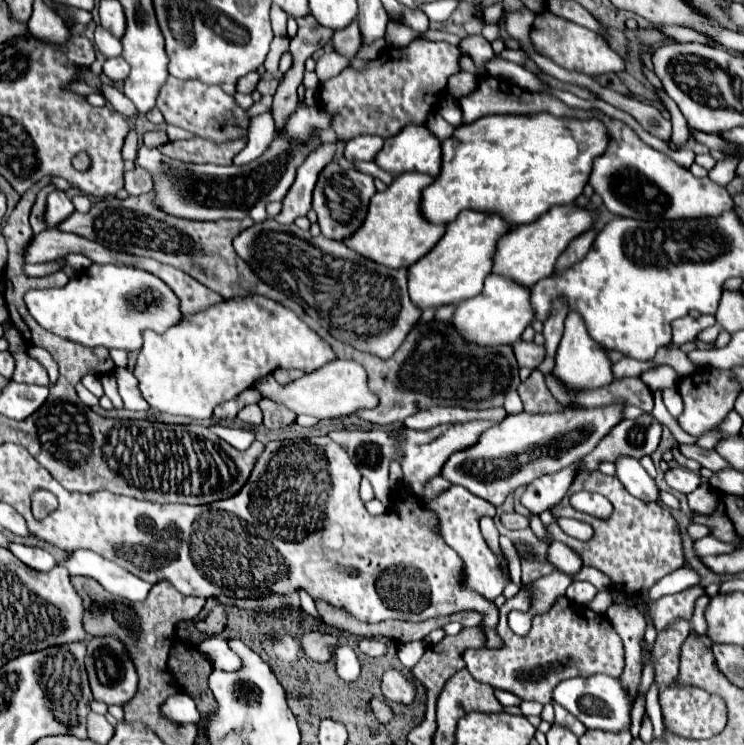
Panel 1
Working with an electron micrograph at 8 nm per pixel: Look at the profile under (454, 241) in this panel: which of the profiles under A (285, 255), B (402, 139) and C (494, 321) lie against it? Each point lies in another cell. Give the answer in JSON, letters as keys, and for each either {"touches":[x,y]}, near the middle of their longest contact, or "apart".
{"A":{"touches":[408,293]},"B":"apart","C":{"touches":[477,293]}}

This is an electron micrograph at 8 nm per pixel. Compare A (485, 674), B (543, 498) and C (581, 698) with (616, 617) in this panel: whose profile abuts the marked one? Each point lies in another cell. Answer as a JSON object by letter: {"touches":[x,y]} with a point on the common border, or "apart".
{"A":{"touches":[620,639]},"B":"apart","C":{"touches":[625,689]}}

